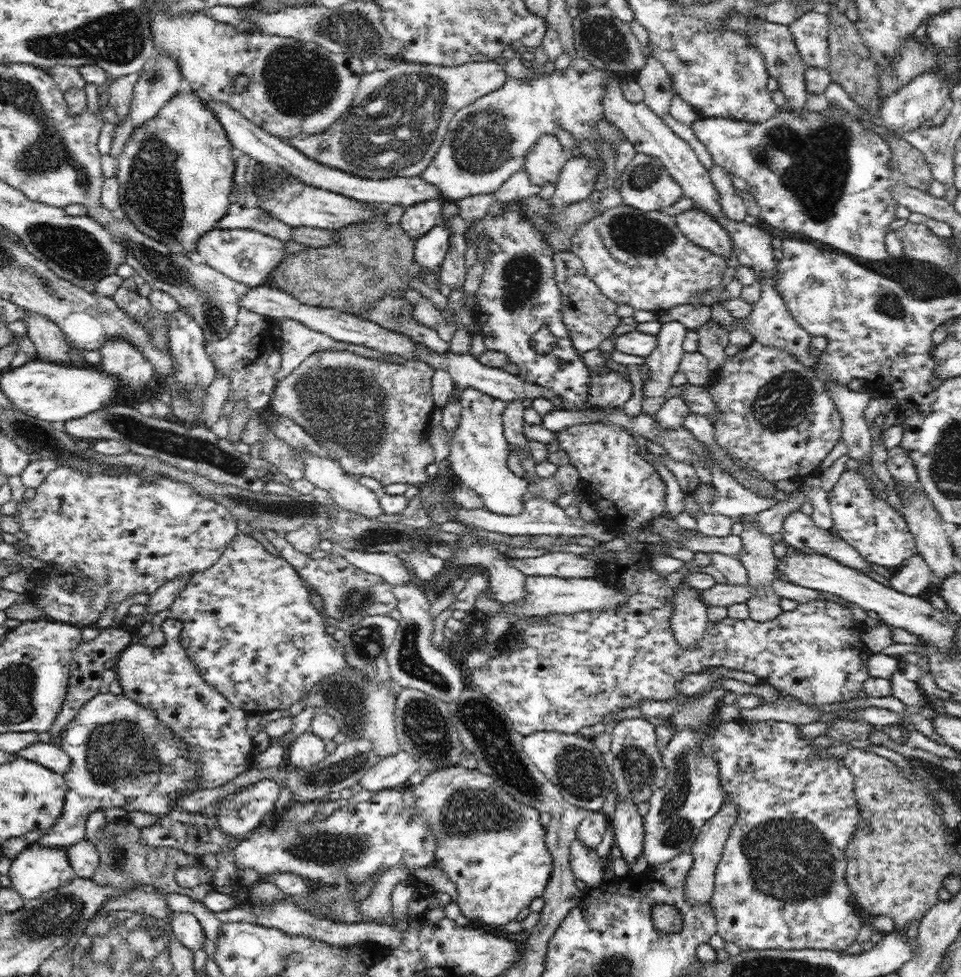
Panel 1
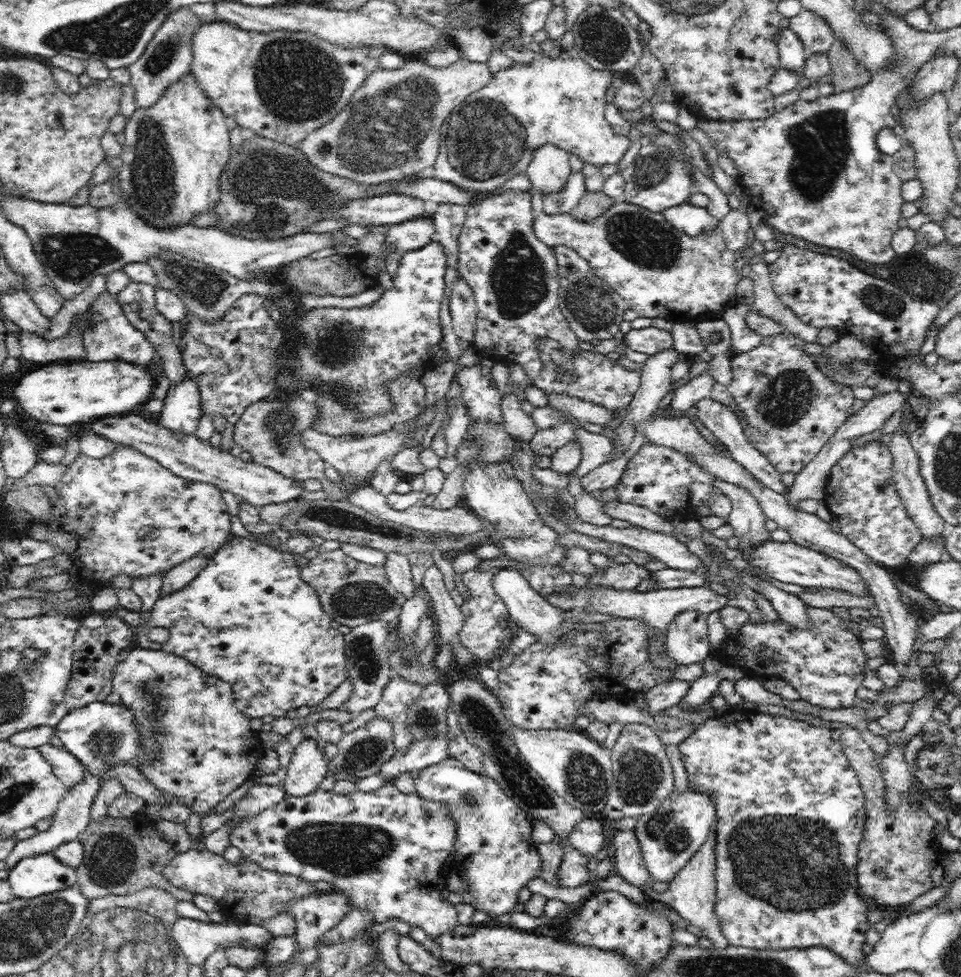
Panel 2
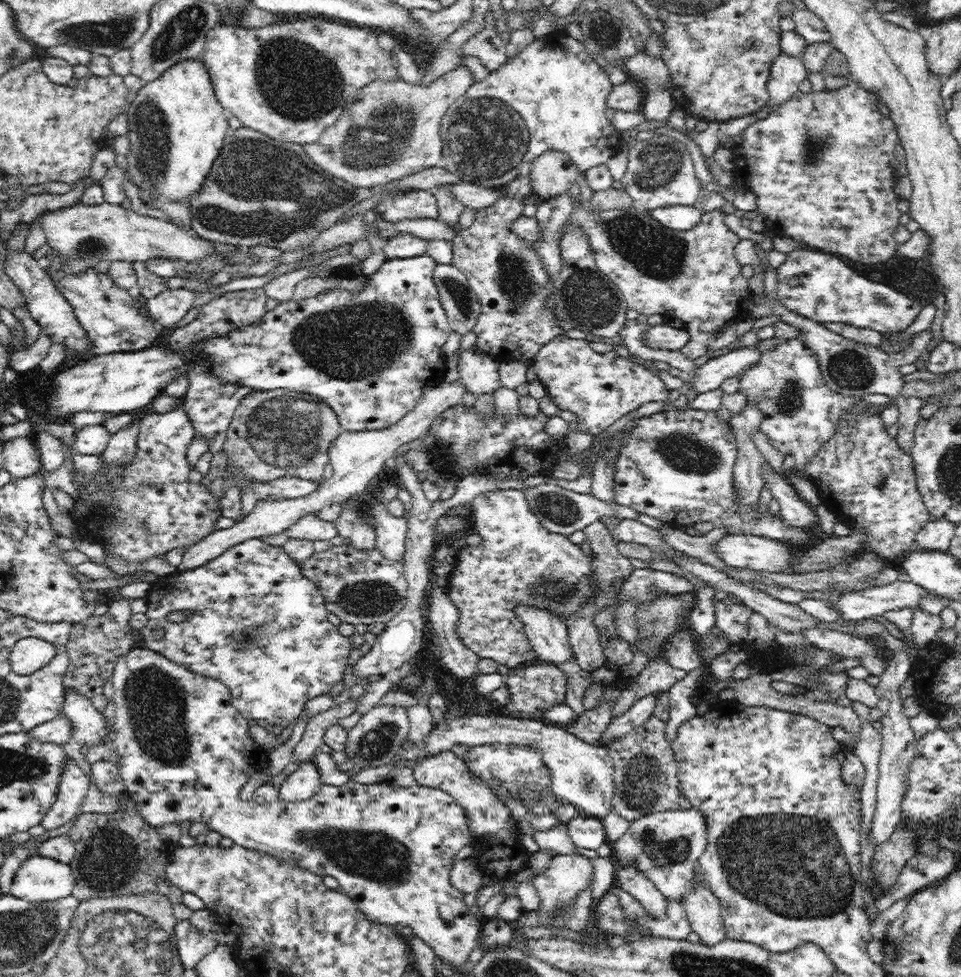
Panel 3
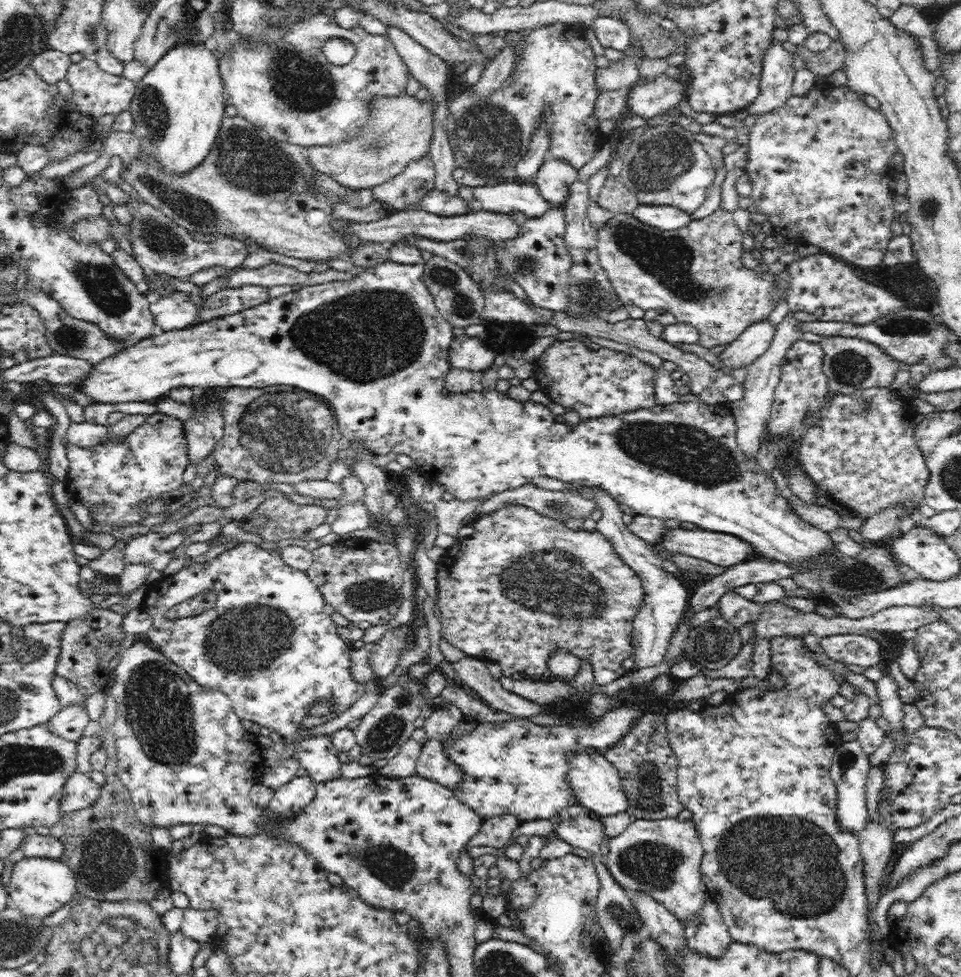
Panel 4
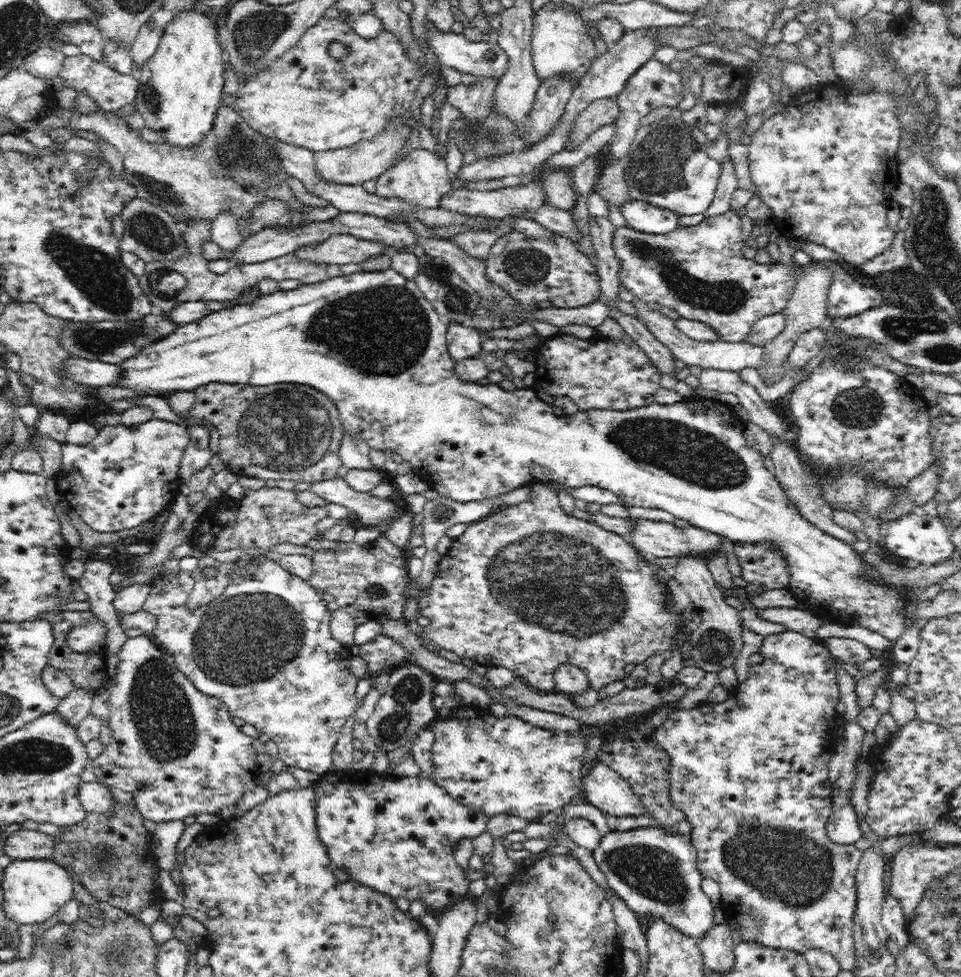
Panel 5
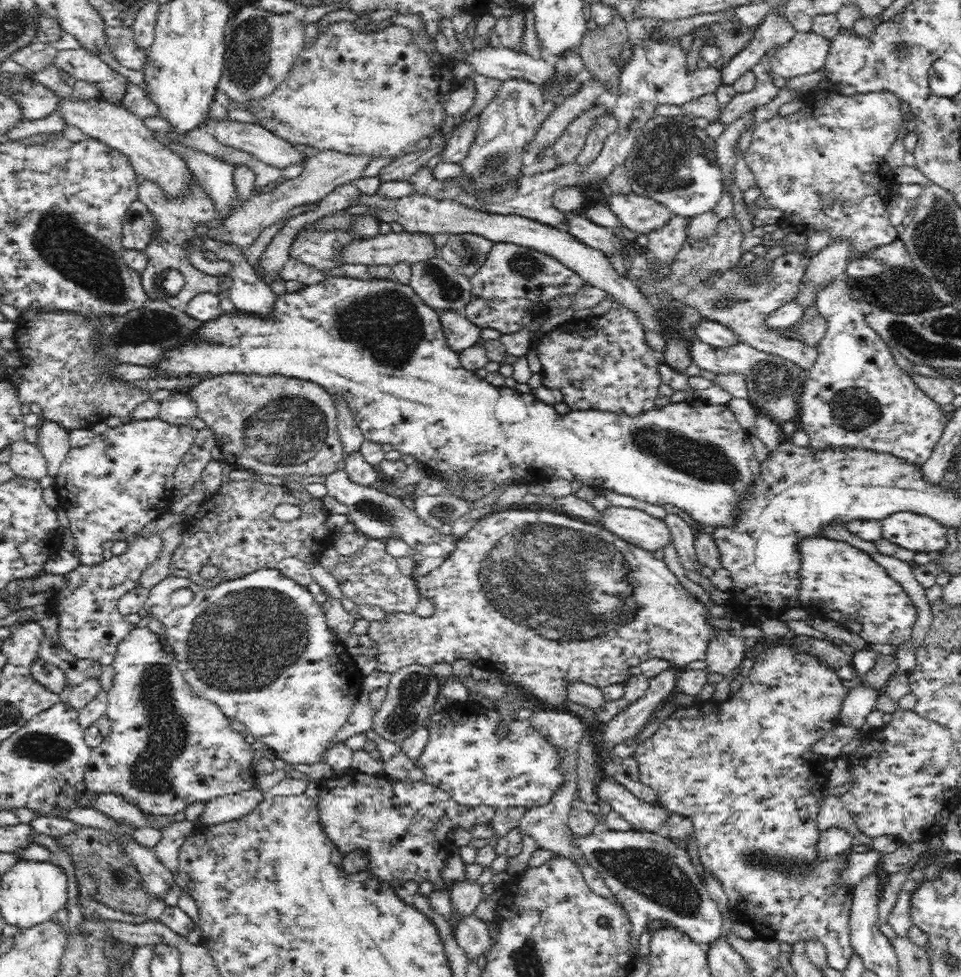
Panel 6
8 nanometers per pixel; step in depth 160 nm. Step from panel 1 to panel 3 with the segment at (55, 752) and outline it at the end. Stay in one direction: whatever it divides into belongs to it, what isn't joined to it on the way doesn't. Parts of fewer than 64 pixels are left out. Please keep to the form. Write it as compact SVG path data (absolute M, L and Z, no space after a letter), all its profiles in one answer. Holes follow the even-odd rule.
M68 758L60 774L56 800L41 823L45 830L58 828L79 815L88 786L90 777L84 774L74 759Z

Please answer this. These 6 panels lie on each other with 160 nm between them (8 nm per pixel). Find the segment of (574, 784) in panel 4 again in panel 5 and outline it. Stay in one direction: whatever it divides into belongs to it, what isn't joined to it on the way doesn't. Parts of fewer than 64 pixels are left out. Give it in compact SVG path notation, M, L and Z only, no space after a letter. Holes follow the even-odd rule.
M600 760L583 779L584 801L614 817L647 815L640 797L627 780Z

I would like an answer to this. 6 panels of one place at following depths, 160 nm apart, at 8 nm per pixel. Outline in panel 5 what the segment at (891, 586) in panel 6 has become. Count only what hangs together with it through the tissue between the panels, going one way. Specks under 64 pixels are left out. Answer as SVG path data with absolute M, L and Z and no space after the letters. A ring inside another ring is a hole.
M392 267L383 271L363 271L352 273L346 276L335 276L327 278L322 282L314 284L301 284L294 290L274 291L267 295L262 295L252 304L238 303L230 308L223 308L219 311L212 311L204 318L185 324L178 325L172 335L158 340L156 343L142 348L136 356L132 356L124 362L120 362L122 367L122 378L118 378L118 386L132 388L132 390L143 390L144 392L156 392L158 395L166 396L175 391L195 390L208 383L228 383L228 384L251 384L252 386L263 387L276 383L296 383L310 385L314 390L318 389L322 394L326 394L330 400L334 401L339 412L339 419L342 423L344 432L360 435L362 440L368 443L371 449L393 450L400 454L403 460L411 462L414 474L417 479L428 483L431 487L436 487L436 492L442 497L450 498L458 502L470 502L486 500L486 498L496 498L500 494L506 494L515 488L533 486L535 483L559 482L568 488L580 488L581 486L599 486L610 490L625 506L644 506L646 508L660 508L670 512L674 518L687 520L690 525L702 529L702 531L718 534L722 538L728 538L733 543L746 542L747 544L760 544L766 542L778 548L782 553L790 572L790 581L787 589L797 598L800 606L804 610L811 611L823 621L840 621L859 624L882 634L890 641L896 641L907 629L909 621L905 615L907 604L910 600L907 593L896 588L886 588L878 584L878 581L869 580L863 572L863 559L859 556L850 543L843 542L824 533L824 530L812 525L804 518L800 511L787 497L786 491L776 480L776 477L766 469L764 458L756 449L748 446L743 433L744 421L734 416L734 406L720 402L715 398L703 397L702 395L683 398L674 404L652 403L646 406L633 408L630 411L617 411L612 409L590 409L578 411L576 414L563 416L555 407L542 401L536 396L536 388L515 389L507 391L502 389L499 384L490 382L466 382L460 379L454 371L454 359L450 356L447 348L448 323L433 307L433 304L426 300L423 292L416 286L415 279L408 280L405 276L396 272Z

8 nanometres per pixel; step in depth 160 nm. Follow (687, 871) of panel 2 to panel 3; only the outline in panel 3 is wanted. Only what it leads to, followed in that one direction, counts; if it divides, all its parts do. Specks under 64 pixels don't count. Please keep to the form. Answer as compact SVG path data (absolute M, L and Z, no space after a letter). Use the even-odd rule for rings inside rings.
M699 863L694 866L694 884L680 898L691 929L706 946L714 946L726 940L721 917L721 904L716 895L703 885Z

